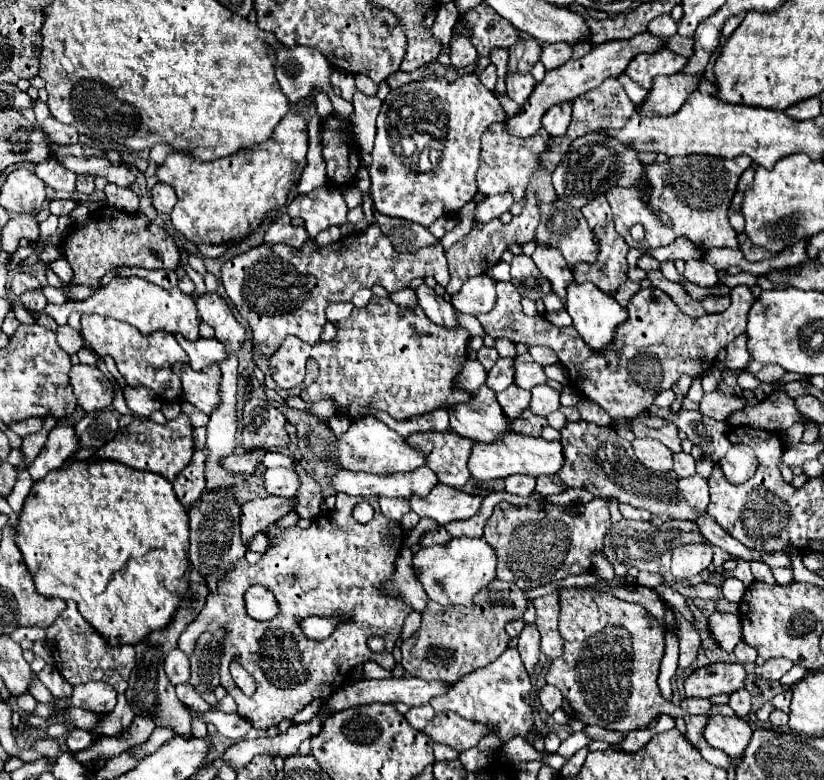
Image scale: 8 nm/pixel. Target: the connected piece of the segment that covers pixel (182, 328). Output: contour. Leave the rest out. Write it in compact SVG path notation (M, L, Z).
M113 278L107 286L99 288L91 298L81 300L81 302L65 302L62 305L48 304L43 312L35 314L38 319L42 314L52 317L59 326L67 324L69 315L72 312L79 314L91 314L97 312L101 316L109 316L121 322L127 322L131 326L135 326L141 336L149 336L149 332L169 332L169 334L181 334L185 336L185 340L199 340L199 316L197 316L197 308L195 302L189 294L183 294L179 288L171 288L165 290L149 280L143 278Z

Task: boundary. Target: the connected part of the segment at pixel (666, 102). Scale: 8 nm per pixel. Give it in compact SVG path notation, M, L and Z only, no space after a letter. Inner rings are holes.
M673 74L673 76L657 76L653 80L653 86L647 94L647 98L641 102L641 112L645 116L657 116L657 114L675 114L687 100L687 96L697 90L701 76L685 76L685 74Z

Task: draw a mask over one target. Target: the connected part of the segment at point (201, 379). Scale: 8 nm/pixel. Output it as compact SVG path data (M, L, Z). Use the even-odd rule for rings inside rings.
M177 364L173 372L179 376L183 384L183 398L191 402L197 410L211 414L217 404L221 402L219 396L219 382L221 382L221 370L219 366L209 366L203 372L197 372L189 368L187 364Z

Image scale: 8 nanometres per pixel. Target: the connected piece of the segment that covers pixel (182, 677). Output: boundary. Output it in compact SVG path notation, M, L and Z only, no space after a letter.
M179 648L169 652L169 656L165 658L165 674L173 686L187 682L189 680L189 656L185 656L185 652L181 652Z

